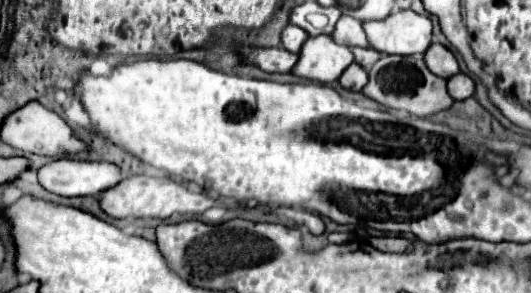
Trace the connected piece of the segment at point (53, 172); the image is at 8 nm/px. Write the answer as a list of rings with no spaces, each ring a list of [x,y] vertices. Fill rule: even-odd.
[[[58,159],[38,171],[42,187],[64,197],[98,195],[122,181],[122,171],[108,161]]]

